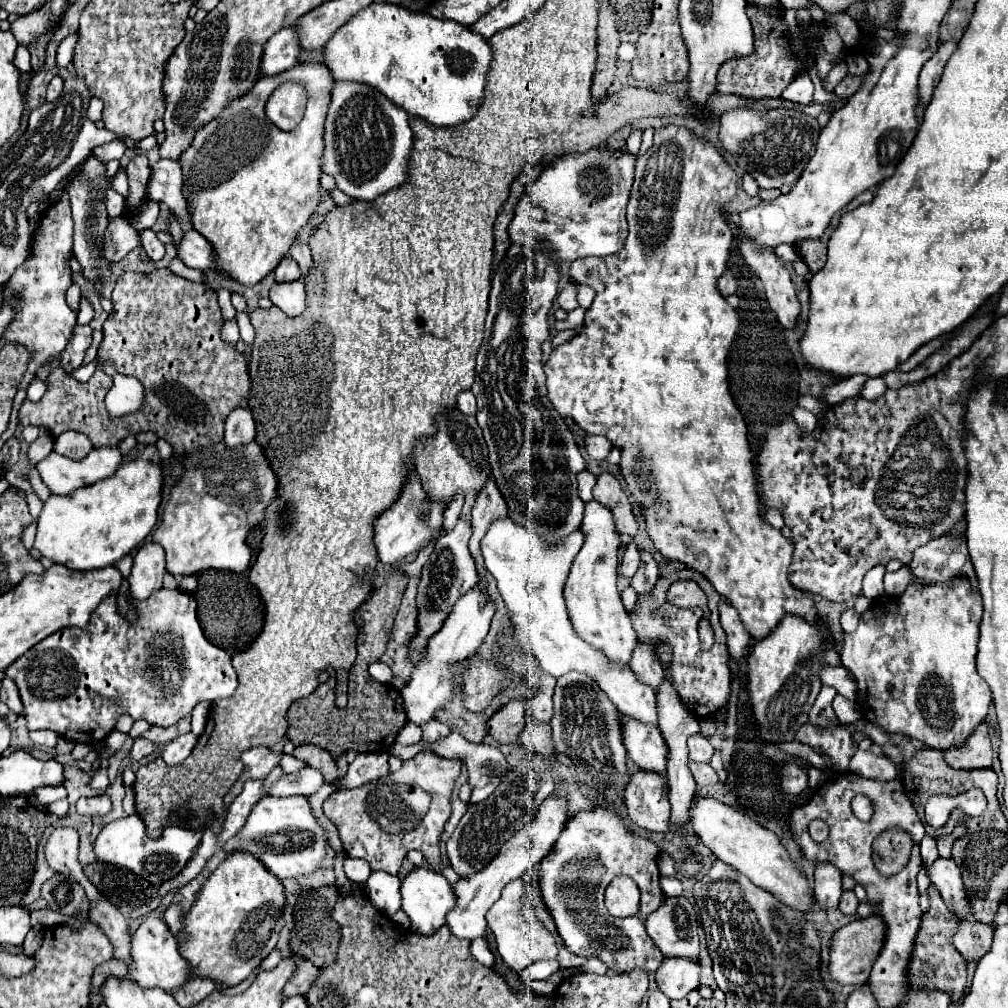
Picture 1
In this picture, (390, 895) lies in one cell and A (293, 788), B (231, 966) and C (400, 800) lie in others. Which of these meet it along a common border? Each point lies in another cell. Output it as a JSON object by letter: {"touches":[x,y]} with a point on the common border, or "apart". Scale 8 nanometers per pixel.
{"A":"apart","B":"apart","C":{"touches":[385,872]}}

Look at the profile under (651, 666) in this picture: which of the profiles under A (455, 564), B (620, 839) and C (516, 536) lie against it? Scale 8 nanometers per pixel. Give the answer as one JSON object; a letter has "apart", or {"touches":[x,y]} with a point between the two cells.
{"A":"apart","B":"apart","C":{"touches":[640,678]}}

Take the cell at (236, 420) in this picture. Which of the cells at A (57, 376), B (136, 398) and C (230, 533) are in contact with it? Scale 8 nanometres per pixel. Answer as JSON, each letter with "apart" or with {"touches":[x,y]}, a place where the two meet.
{"A":{"touches":[227,417]},"B":"apart","C":{"touches":[236,446]}}

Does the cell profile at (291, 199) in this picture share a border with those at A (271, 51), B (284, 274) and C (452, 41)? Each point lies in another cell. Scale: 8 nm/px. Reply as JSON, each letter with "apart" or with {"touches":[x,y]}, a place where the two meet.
{"A":{"touches":[279,73]},"B":{"touches":[279,262]},"C":{"touches":[328,70]}}

